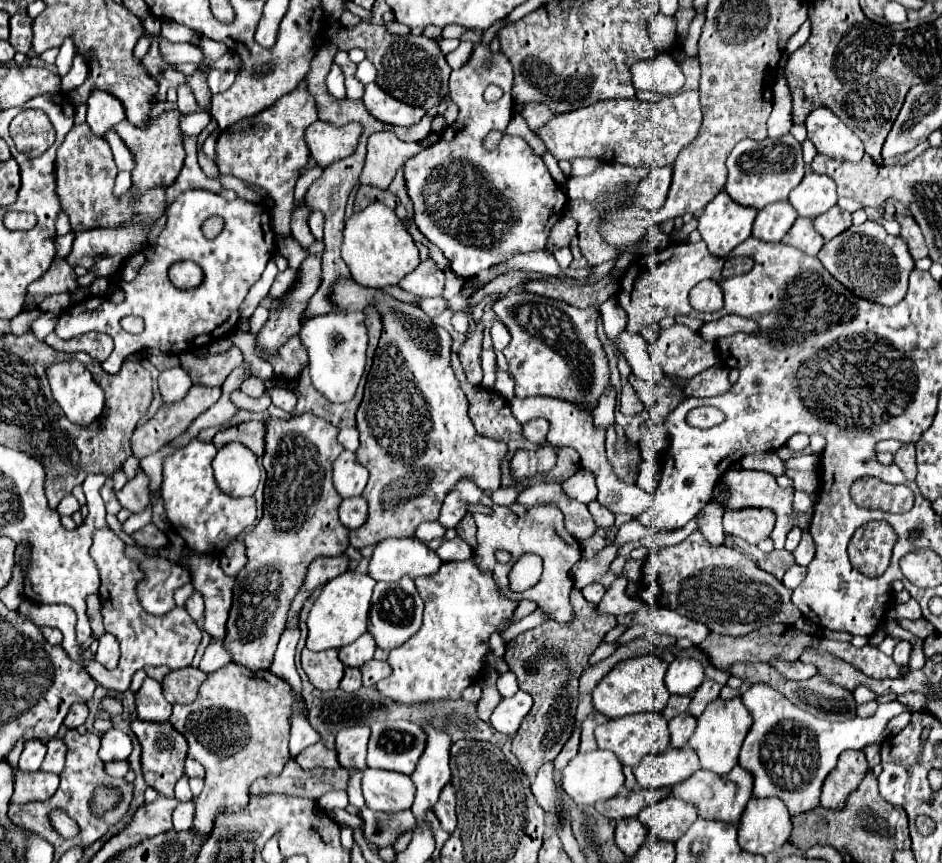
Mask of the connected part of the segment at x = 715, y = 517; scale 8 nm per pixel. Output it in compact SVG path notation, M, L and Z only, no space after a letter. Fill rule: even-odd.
M712 502L698 514L700 518L700 532L708 542L722 544L724 542L724 530L722 530L722 510L712 508Z

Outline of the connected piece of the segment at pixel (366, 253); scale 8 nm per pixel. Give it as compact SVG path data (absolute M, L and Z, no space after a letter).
M372 202L368 208L356 212L346 220L342 260L348 264L352 278L366 288L382 288L398 284L406 274L418 268L420 256L412 236L406 232L400 218L382 202Z

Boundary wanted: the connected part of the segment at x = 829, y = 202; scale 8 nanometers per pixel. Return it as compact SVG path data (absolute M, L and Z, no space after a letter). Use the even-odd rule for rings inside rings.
M816 172L806 174L802 184L796 186L788 196L788 202L796 208L798 216L806 218L820 216L822 212L832 208L836 200L836 184L828 176Z

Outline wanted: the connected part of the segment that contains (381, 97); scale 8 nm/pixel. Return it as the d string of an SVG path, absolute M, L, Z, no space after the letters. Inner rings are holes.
M368 84L362 100L364 100L368 112L386 124L414 126L424 116L422 108L414 108L414 106L408 106L408 104L394 100L392 96L386 96L386 92L382 92L378 88L378 84Z

